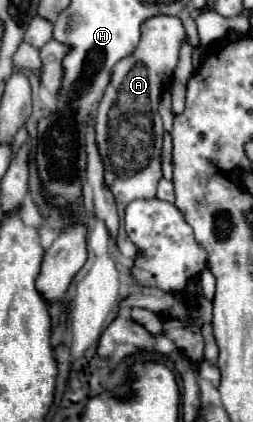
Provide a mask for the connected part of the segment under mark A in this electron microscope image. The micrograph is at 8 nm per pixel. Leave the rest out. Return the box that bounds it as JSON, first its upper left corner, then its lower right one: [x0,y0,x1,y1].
[106,16,184,198]

